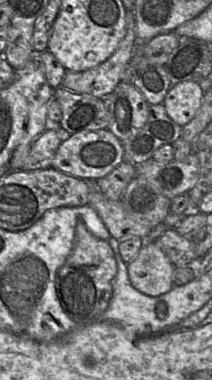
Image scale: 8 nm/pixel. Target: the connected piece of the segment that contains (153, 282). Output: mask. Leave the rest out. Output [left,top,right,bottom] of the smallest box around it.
[127,242,175,297]

